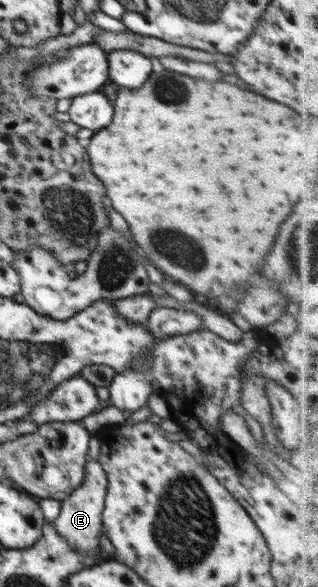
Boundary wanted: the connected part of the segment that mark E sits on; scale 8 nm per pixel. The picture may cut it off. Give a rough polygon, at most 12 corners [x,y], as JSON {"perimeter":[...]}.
{"perimeter":[[89,459],[77,489],[51,521],[80,553],[103,534],[106,472]]}

